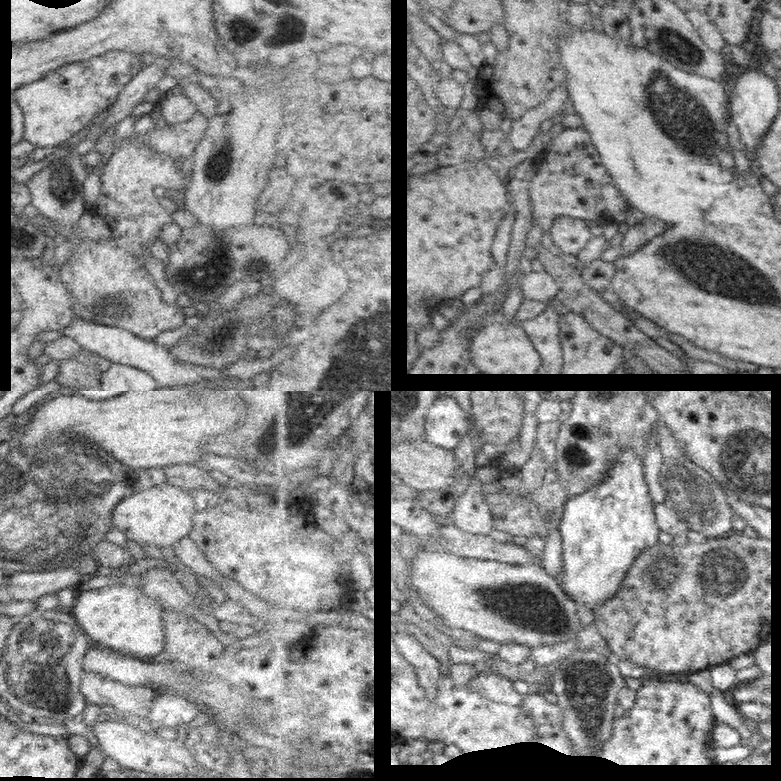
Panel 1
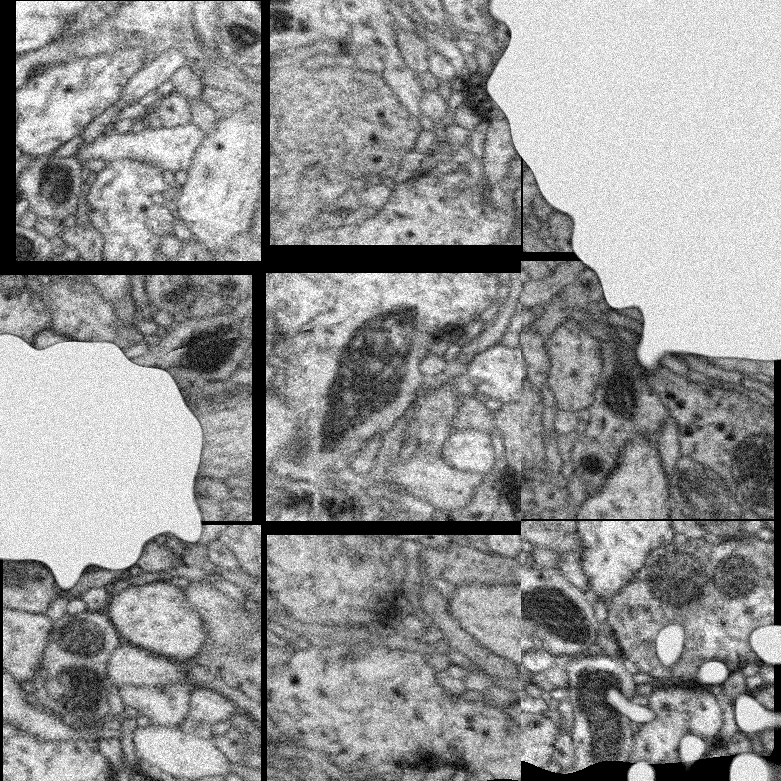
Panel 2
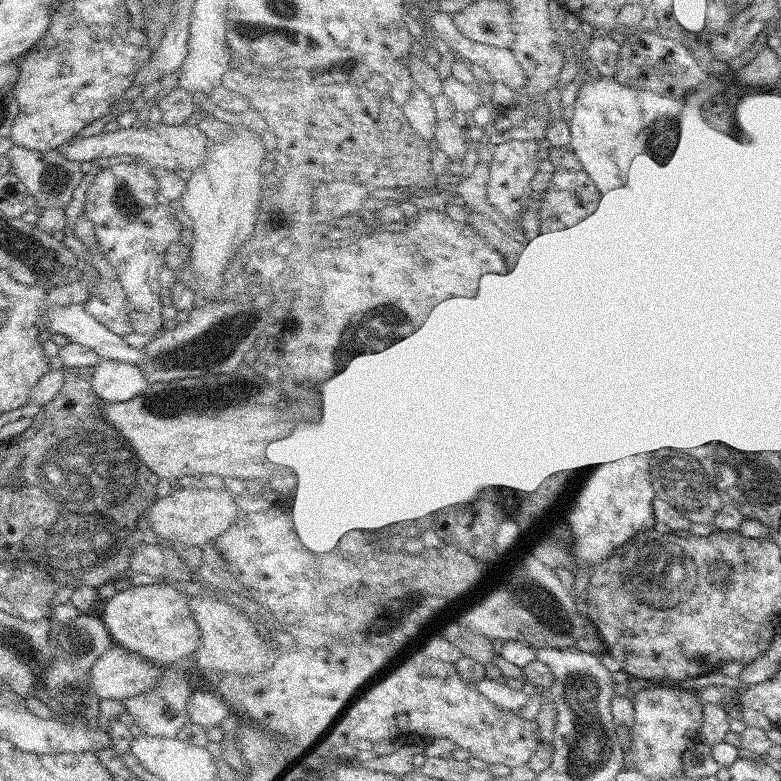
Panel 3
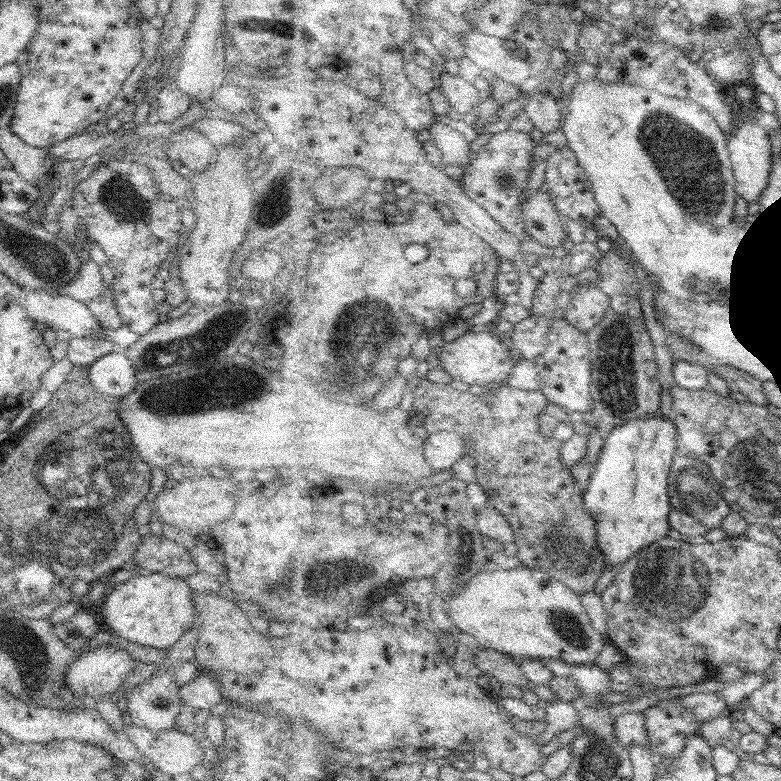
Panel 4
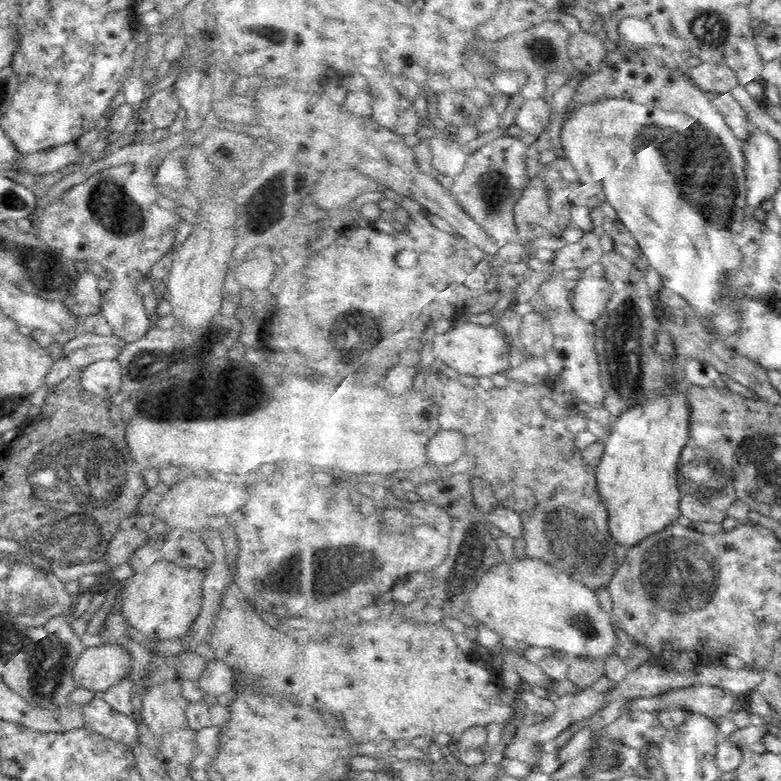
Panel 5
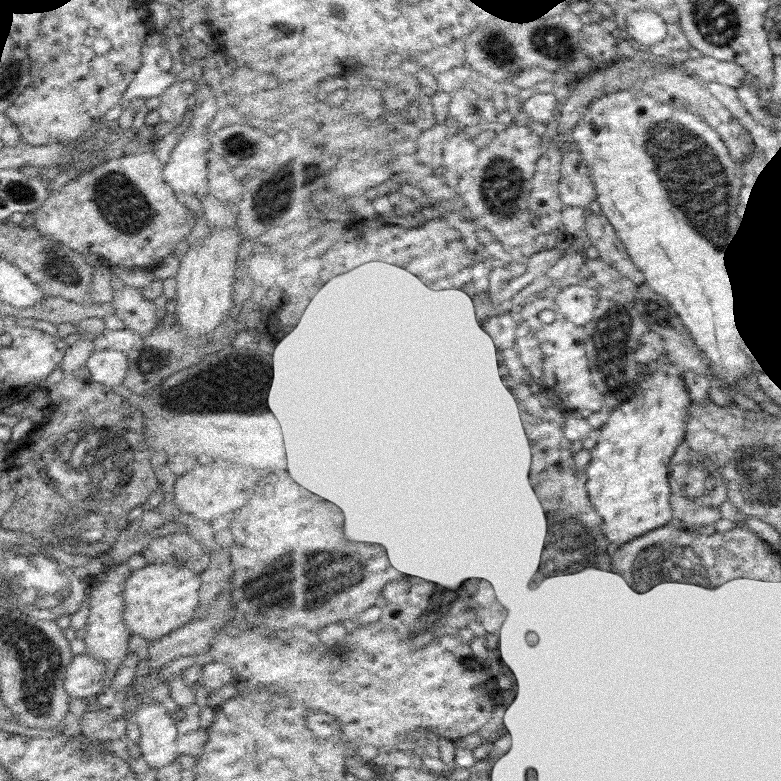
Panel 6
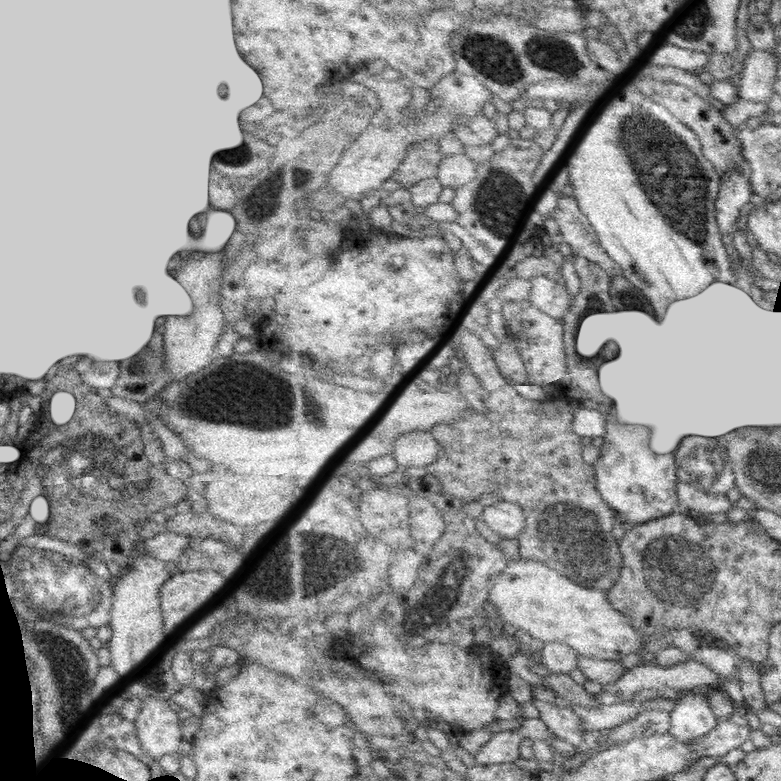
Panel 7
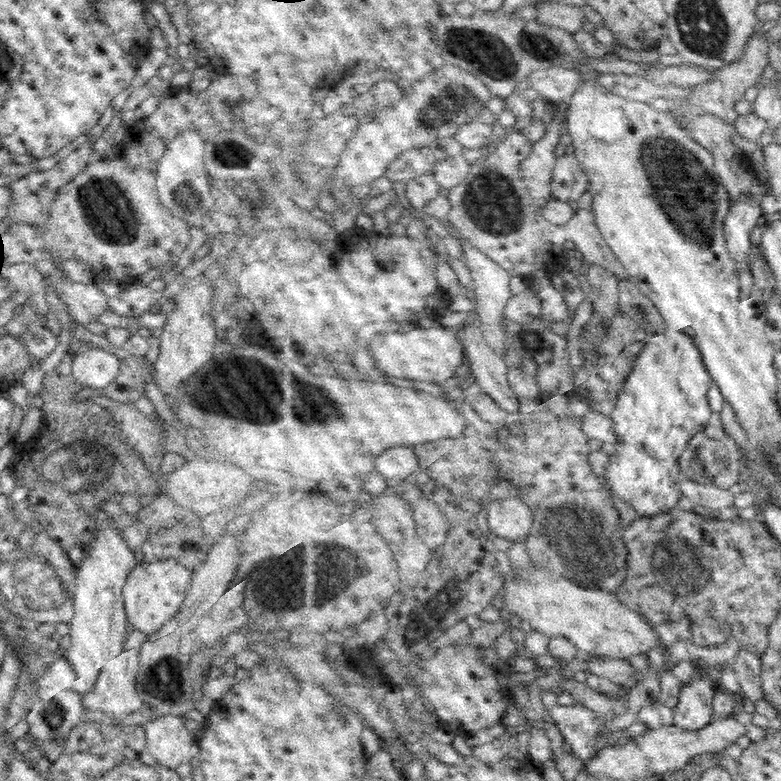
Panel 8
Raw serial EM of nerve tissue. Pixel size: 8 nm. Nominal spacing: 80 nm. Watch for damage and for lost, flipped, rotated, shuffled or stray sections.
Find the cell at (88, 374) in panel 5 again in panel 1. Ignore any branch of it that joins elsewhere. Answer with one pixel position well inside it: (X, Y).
(122, 385)

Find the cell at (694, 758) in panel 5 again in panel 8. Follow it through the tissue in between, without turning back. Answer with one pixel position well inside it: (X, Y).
(696, 709)

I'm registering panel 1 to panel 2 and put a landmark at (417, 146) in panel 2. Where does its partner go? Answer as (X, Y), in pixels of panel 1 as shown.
(436, 140)

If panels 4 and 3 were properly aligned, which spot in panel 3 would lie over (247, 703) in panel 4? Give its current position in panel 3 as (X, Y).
(256, 712)

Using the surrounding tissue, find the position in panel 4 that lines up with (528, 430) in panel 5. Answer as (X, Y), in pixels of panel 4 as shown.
(519, 437)

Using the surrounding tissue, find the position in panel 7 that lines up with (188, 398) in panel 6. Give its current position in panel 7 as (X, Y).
(183, 407)

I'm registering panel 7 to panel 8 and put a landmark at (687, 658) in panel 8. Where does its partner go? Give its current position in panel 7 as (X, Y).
(686, 659)

